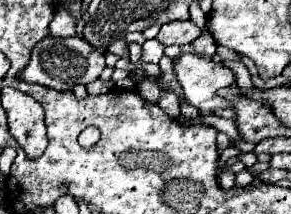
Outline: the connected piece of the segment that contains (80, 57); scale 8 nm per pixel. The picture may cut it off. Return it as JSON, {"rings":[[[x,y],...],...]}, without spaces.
{"rings":[[[48,36],[34,46],[30,62],[20,72],[20,78],[26,82],[48,86],[52,90],[66,92],[66,90],[72,90],[76,84],[90,84],[90,82],[98,80],[98,76],[104,68],[106,68],[104,54],[98,52],[98,48],[90,46],[86,40],[82,40],[78,36],[72,36],[72,38]]]}

